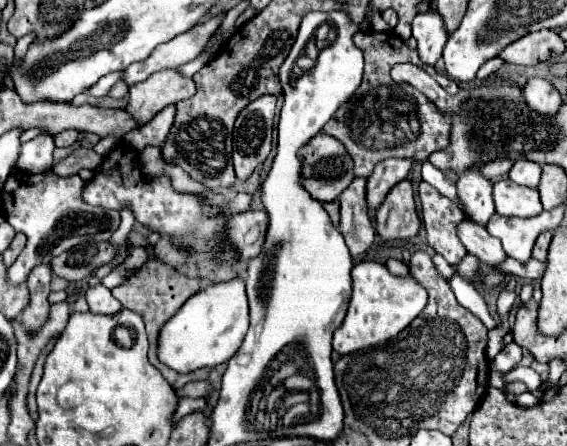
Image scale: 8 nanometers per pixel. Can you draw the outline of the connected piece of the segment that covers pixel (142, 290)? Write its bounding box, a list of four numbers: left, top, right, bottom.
[116,261,210,391]

